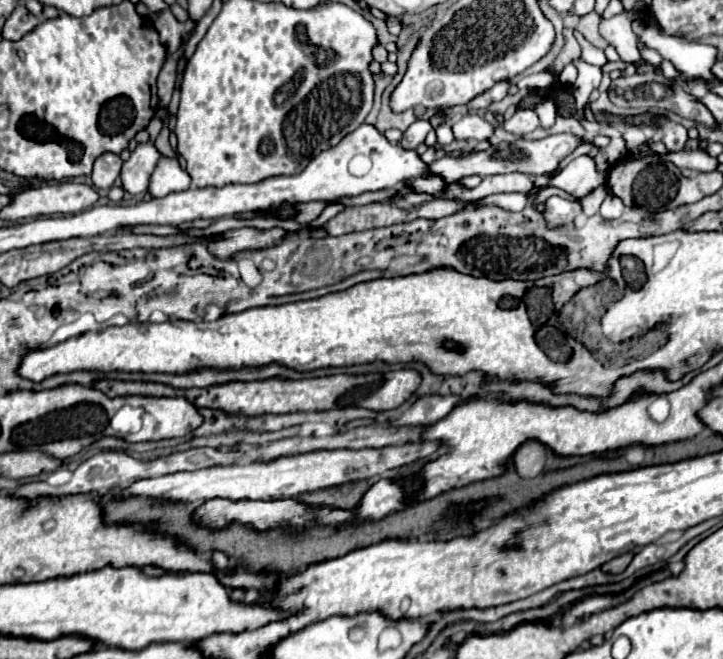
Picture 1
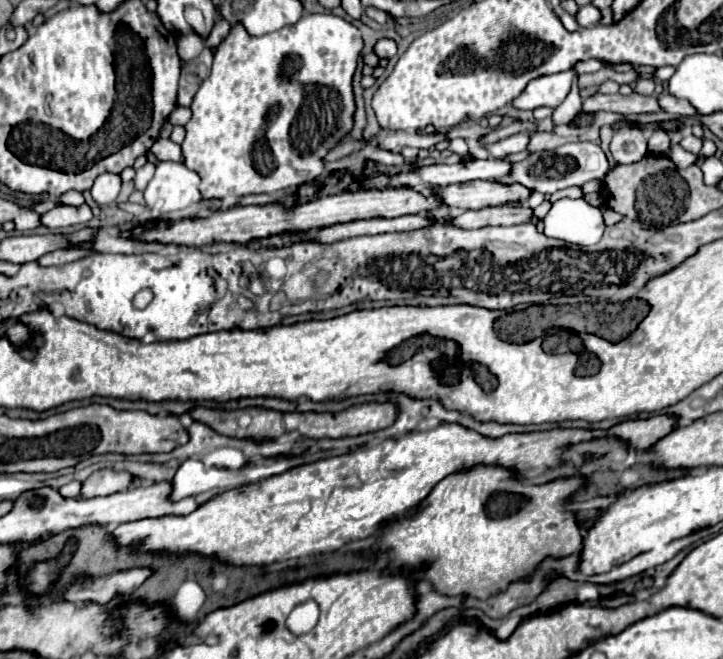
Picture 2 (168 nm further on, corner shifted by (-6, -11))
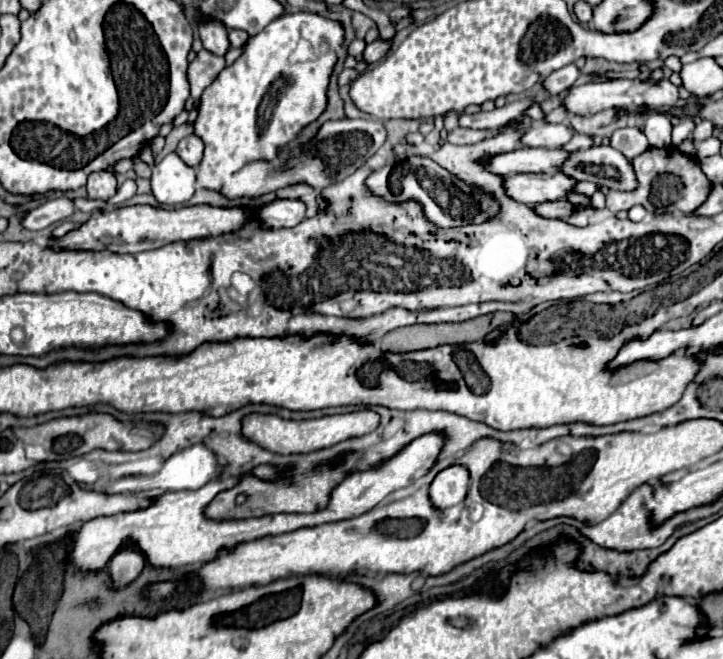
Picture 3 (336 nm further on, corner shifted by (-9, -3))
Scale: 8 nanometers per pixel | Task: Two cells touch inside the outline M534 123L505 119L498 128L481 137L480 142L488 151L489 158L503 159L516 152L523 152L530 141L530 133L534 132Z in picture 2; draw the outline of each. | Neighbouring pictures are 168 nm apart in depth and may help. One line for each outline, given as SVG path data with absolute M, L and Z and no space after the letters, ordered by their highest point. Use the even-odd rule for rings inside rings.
M505 119L498 128L493 129L488 135L481 137L480 142L483 144L490 143L518 132L533 133L535 127L534 123L530 123L529 120L519 122Z
M518 132L497 141L484 143L484 148L488 151L489 158L503 159L510 154L526 150L530 141L529 137L530 133Z

